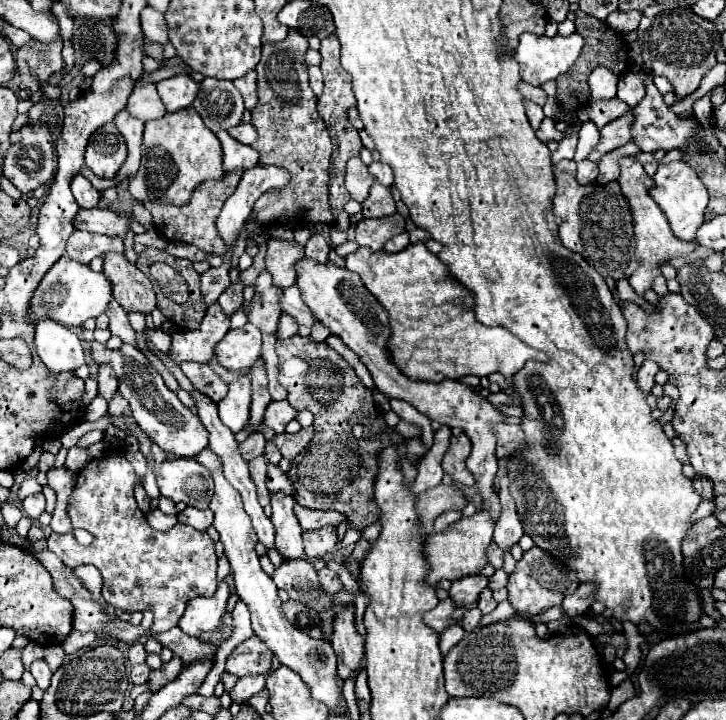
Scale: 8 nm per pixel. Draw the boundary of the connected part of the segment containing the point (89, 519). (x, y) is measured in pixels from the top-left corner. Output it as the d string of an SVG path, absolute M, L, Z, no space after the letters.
M103 453L101 457L93 459L89 467L79 471L75 489L71 493L69 507L67 507L67 515L71 519L73 529L89 531L93 535L93 543L79 545L75 541L75 535L71 533L51 535L47 539L49 551L53 551L67 567L77 567L85 563L95 565L103 575L103 599L115 609L125 609L125 611L151 609L155 613L151 631L163 633L163 631L173 629L179 623L189 599L197 595L209 597L215 593L217 589L215 541L207 535L207 531L197 531L185 523L177 523L169 531L151 529L143 511L135 503L133 485L135 485L135 471L121 453Z

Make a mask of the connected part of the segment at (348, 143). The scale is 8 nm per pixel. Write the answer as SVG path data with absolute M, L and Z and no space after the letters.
M329 35L321 41L321 49L319 49L323 61L321 61L321 71L325 75L325 89L321 93L321 97L317 99L317 111L321 115L321 119L325 121L327 125L327 131L329 131L329 137L333 141L333 163L331 163L331 181L329 181L329 203L331 203L331 211L335 215L335 225L343 231L347 231L349 227L349 213L345 211L345 203L351 199L349 191L345 189L343 185L343 179L345 179L345 163L347 159L351 159L353 155L359 155L363 143L361 143L361 137L357 133L357 129L353 129L353 125L349 123L347 119L347 109L349 107L355 107L357 105L357 99L351 91L351 79L349 79L349 73L341 67L339 63L339 39L335 35Z

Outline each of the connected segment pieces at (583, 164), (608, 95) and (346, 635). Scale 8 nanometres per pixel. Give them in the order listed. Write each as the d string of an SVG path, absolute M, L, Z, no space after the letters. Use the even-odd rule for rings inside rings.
M583 159L577 163L577 181L579 183L593 183L597 179L597 163Z
M605 67L593 69L589 75L589 87L591 87L591 97L589 101L603 101L603 99L613 99L617 91L617 75L613 75Z
M353 607L345 611L345 615L335 615L331 645L339 659L339 677L347 681L355 673L359 673L363 659L363 637L357 633L353 623Z

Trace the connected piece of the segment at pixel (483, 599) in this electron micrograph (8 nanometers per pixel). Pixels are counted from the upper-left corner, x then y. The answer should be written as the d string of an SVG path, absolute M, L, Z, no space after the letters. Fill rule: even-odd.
M485 589L485 591L479 595L479 609L481 609L483 613L489 613L489 611L495 609L495 605L497 605L497 601L491 597L491 589Z

